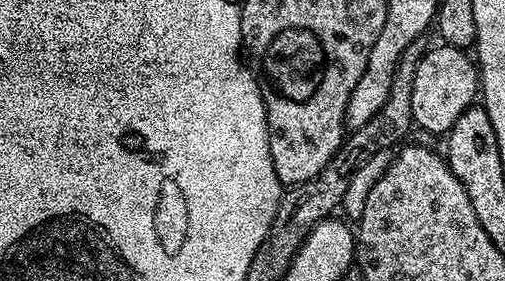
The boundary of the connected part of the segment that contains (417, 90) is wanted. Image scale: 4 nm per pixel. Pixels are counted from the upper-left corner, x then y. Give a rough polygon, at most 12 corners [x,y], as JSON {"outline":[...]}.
{"outline":[[431,46],[416,65],[417,130],[445,136],[480,95],[461,47]]}

